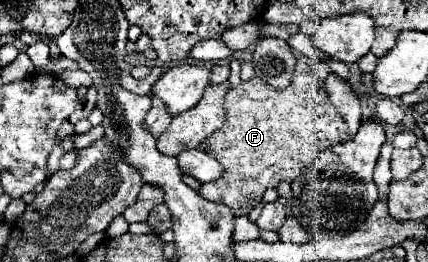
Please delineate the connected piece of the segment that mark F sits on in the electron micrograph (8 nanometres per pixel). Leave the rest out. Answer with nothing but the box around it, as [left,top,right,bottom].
[199,60,347,216]

